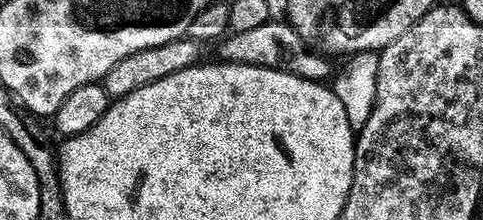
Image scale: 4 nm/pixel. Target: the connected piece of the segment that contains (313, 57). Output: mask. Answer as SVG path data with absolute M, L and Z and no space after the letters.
M285 20L269 21L263 27L251 32L230 33L216 49L218 49L218 56L221 57L218 59L226 66L254 66L268 70L282 70L299 76L303 80L322 84L328 83L335 74L332 64L328 62L330 59L324 53L314 49L310 43L306 42L303 35Z

